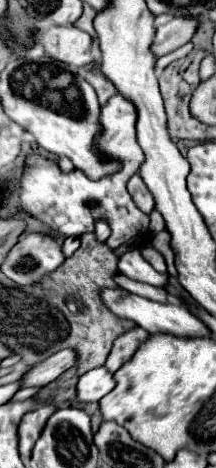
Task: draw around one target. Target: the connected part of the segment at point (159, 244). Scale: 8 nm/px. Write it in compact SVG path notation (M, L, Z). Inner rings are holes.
M163 230L163 232L159 232L159 234L153 238L151 244L153 244L153 248L157 248L157 250L165 256L168 274L177 277L178 272L175 266L175 255L171 248L171 234L169 234L167 230Z

